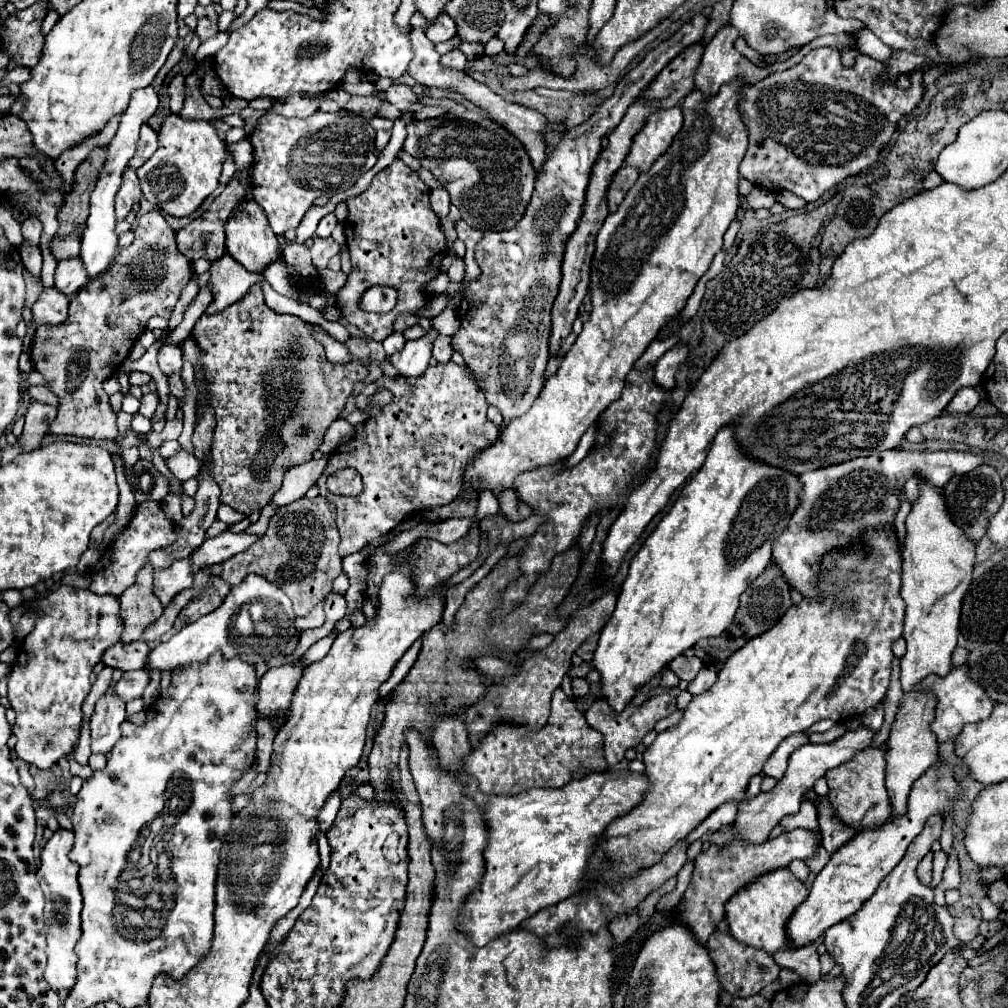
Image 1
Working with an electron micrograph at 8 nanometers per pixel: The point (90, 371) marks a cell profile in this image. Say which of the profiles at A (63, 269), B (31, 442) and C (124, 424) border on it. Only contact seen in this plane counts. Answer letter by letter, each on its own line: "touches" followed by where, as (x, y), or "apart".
A: touches (80, 289)
B: touches (53, 419)
C: touches (116, 426)

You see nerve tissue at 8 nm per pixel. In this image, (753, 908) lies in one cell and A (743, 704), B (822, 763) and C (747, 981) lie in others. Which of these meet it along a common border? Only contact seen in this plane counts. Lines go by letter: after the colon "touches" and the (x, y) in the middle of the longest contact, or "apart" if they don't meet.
A: apart
B: apart
C: touches (750, 946)

